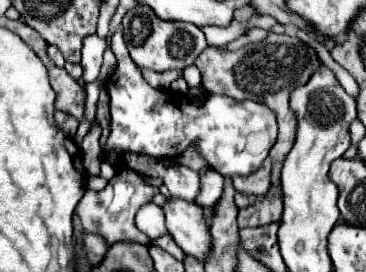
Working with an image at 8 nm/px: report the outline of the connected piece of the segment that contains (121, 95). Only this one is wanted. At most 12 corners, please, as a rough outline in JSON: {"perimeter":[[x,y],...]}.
{"perimeter":[[122,32],[110,48],[108,160],[196,146],[250,176],[276,142],[274,112],[154,90]]}

